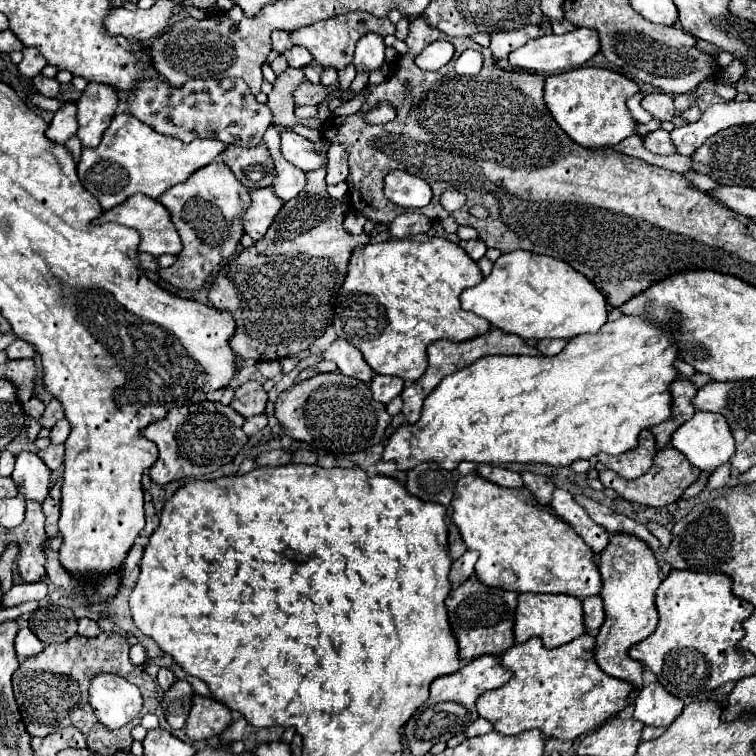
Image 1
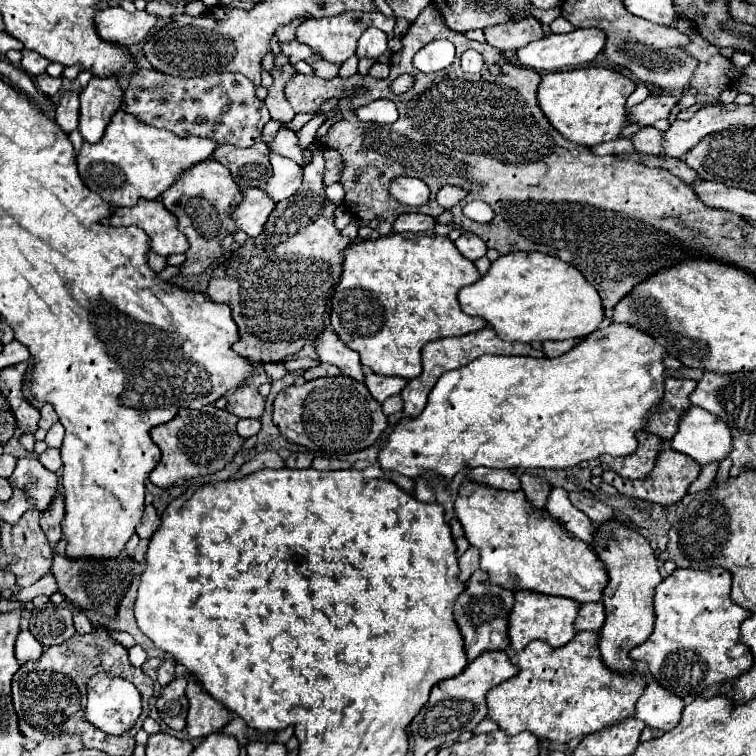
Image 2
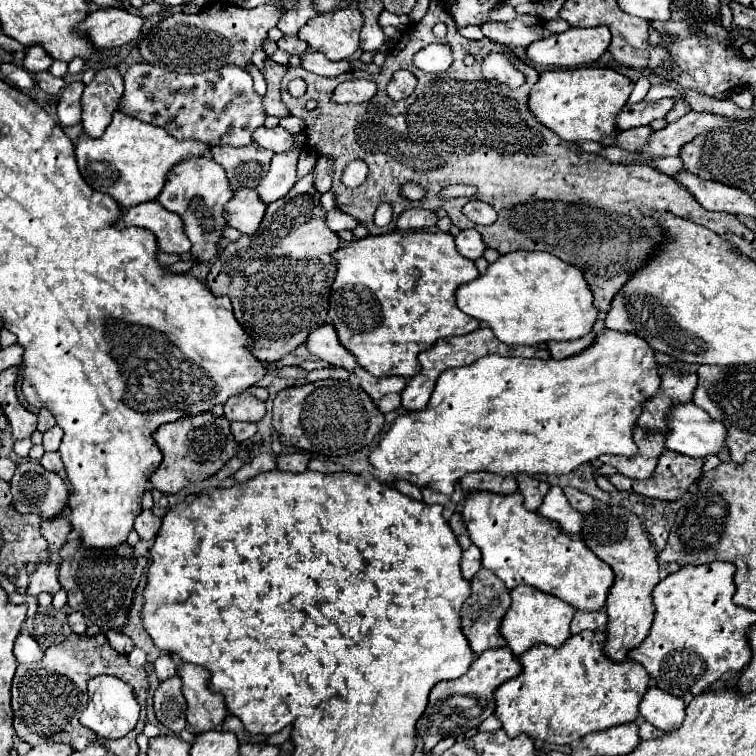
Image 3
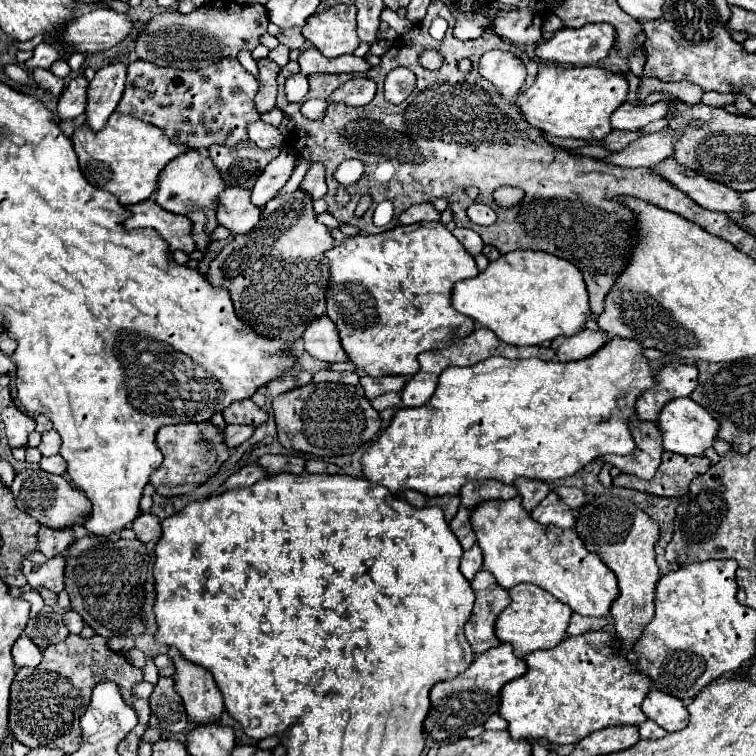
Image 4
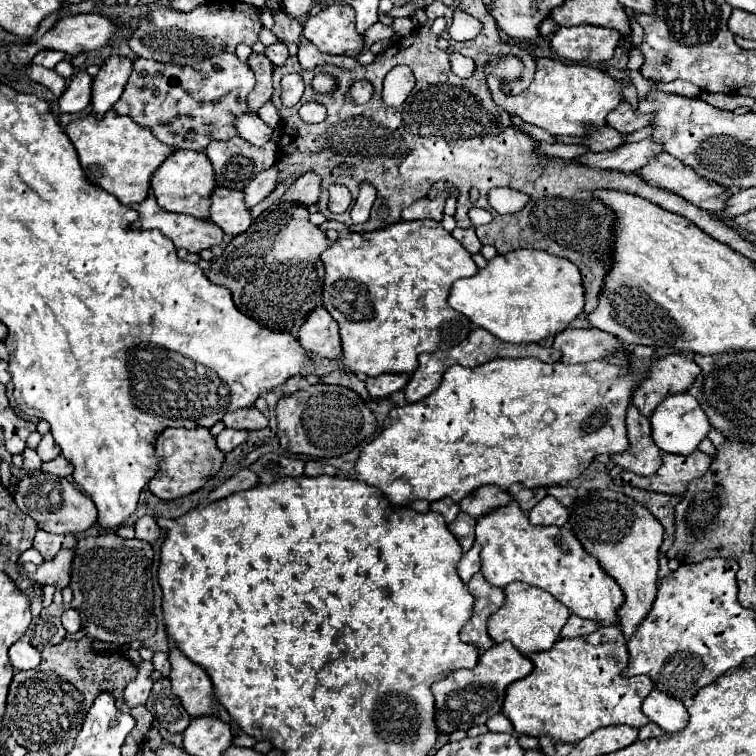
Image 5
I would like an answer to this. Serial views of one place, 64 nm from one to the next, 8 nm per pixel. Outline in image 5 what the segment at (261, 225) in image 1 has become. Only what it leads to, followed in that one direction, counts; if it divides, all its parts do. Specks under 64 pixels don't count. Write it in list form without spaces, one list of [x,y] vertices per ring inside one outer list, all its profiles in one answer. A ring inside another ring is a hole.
[[[216,188],[210,194],[210,220],[230,236],[238,236],[252,224],[248,206],[244,204],[244,194],[240,190]]]

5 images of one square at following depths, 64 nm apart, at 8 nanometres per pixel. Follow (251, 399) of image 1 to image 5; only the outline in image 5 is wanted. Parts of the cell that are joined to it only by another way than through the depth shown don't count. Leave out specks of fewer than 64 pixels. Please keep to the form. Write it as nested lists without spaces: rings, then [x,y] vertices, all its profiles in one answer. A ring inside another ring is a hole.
[[[248,408],[248,410],[236,410],[230,412],[228,416],[224,416],[224,426],[226,428],[236,428],[236,430],[260,430],[268,426],[268,418],[264,418],[262,412],[258,412],[256,408]]]

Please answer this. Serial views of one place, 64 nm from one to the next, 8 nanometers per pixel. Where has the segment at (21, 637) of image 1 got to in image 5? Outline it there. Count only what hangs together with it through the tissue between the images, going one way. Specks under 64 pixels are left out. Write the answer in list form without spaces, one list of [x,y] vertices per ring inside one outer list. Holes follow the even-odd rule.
[[[18,640],[10,648],[10,662],[14,670],[32,670],[40,664],[40,652],[28,640]]]

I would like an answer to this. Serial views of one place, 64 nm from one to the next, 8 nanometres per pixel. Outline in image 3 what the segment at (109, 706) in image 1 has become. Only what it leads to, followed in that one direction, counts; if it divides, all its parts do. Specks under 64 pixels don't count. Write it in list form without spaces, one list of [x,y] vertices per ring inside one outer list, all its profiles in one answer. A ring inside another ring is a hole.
[[[96,676],[88,682],[88,696],[90,696],[88,706],[81,713],[79,722],[94,731],[98,738],[116,740],[126,736],[130,730],[134,730],[140,716],[140,706],[128,684],[112,676]]]

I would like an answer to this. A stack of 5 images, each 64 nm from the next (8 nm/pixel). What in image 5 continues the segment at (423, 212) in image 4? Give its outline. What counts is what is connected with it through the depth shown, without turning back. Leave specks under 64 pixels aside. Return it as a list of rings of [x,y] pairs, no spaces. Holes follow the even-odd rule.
[[[440,190],[436,194],[436,198],[416,200],[402,212],[402,220],[422,220],[422,218],[442,220],[442,210],[444,210],[444,202],[446,202],[448,194],[450,194],[448,190]]]

